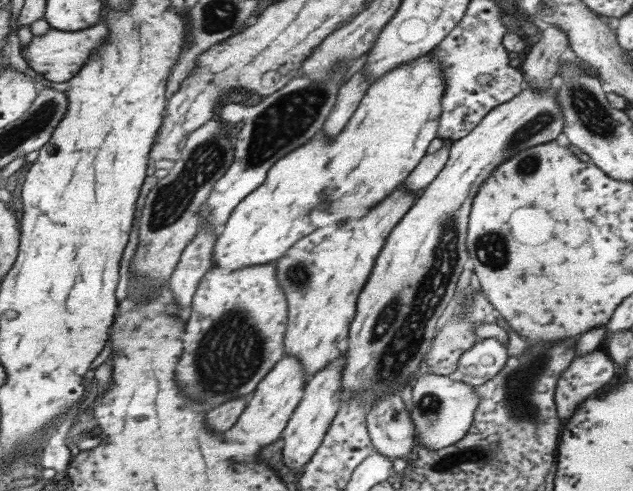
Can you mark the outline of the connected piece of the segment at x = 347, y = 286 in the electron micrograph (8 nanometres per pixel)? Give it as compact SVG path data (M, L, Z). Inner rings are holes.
M405 186L398 187L391 196L357 220L349 220L347 223L333 221L326 226L319 227L309 236L296 242L292 250L289 250L287 255L277 261L277 276L281 278L281 289L284 290L284 294L288 298L288 312L290 313L288 334L284 339L286 354L297 356L301 360L301 364L305 364L308 381L341 356L344 345L348 341L353 320L356 319L361 292L368 284L376 266L376 260L380 258L381 251L385 243L388 242L393 229L417 202L419 194L403 190L403 187Z

